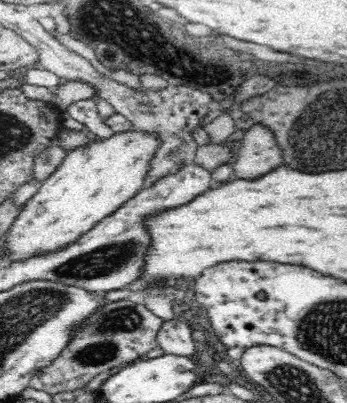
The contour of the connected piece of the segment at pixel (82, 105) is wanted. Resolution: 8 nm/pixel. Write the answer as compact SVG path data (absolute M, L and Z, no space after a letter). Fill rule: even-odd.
M92 99L79 100L67 106L67 114L71 119L86 127L93 138L105 139L115 132L103 122L98 112L98 104Z

